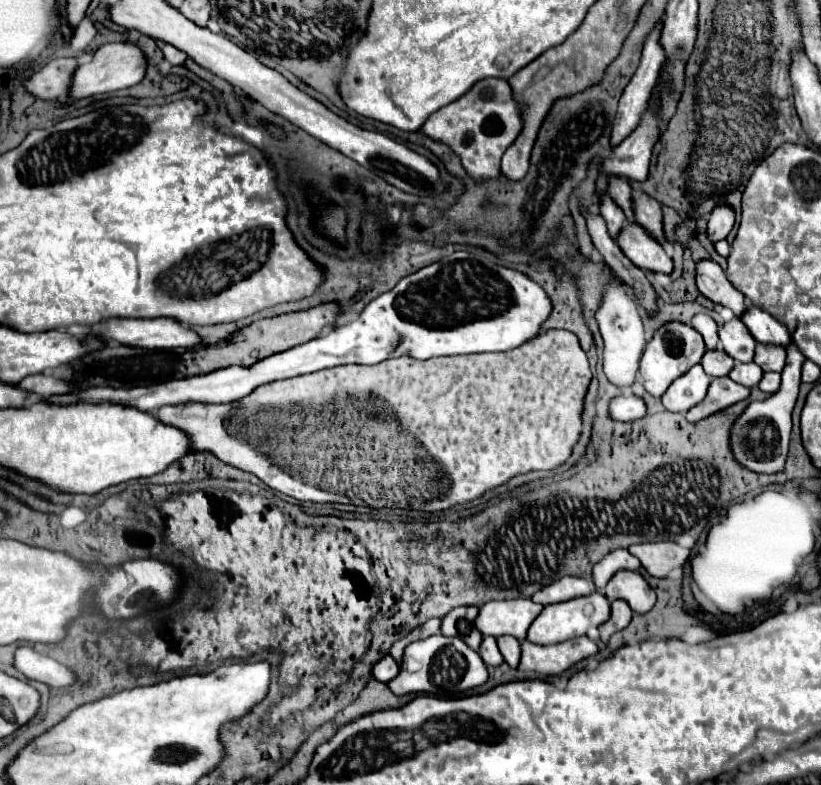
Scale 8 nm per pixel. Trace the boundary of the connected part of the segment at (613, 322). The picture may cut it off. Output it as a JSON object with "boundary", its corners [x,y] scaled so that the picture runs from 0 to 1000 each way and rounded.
{"boundary":[[[742,352],[742,362],[734,372],[732,387],[725,395],[725,408],[730,413],[730,423],[734,431],[734,474],[749,492],[756,492],[756,494],[769,492],[776,484],[778,456],[786,446],[786,425],[783,425],[781,400],[773,385],[764,377],[764,372],[756,367],[756,362],[747,352]]]}

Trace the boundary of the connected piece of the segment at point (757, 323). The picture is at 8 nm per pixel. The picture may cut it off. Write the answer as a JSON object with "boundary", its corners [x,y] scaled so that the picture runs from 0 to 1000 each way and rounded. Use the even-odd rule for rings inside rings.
{"boundary":[[[915,390],[905,403],[905,413],[915,423],[915,428],[927,438],[942,438],[959,443],[963,438],[963,431],[959,428],[959,418],[954,413],[946,413],[942,403],[934,403],[934,397],[924,397],[924,392]]]}

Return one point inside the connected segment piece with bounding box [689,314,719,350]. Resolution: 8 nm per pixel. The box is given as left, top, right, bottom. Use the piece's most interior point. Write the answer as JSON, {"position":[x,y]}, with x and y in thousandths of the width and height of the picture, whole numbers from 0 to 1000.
{"position":[856,411]}

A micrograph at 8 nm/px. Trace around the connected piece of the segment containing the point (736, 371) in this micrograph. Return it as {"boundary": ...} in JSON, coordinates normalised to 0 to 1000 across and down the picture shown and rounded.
{"boundary":[[[912,461],[912,464],[895,464],[895,469],[888,474],[888,482],[893,487],[900,487],[910,494],[917,494],[924,489],[924,484],[929,482],[929,471],[920,464],[920,461]]]}

